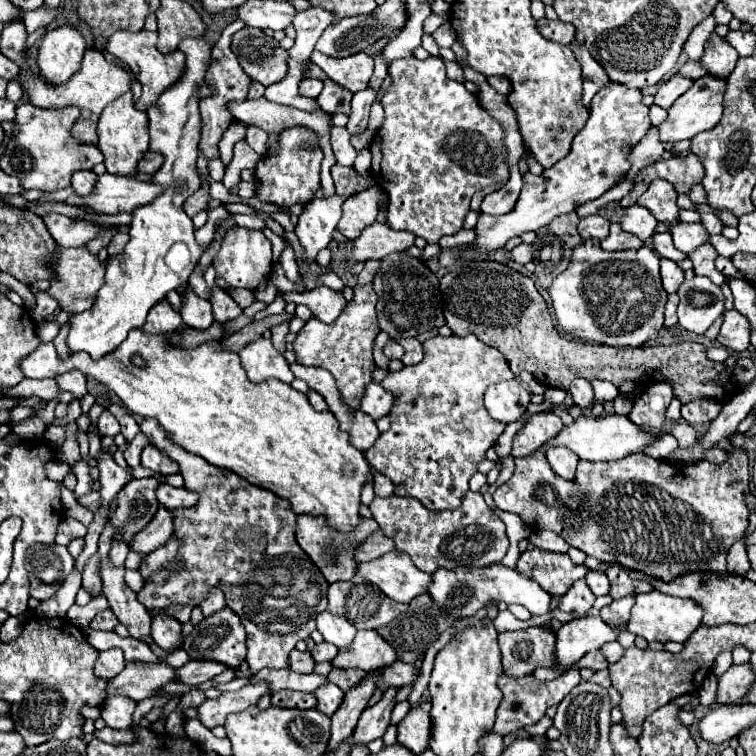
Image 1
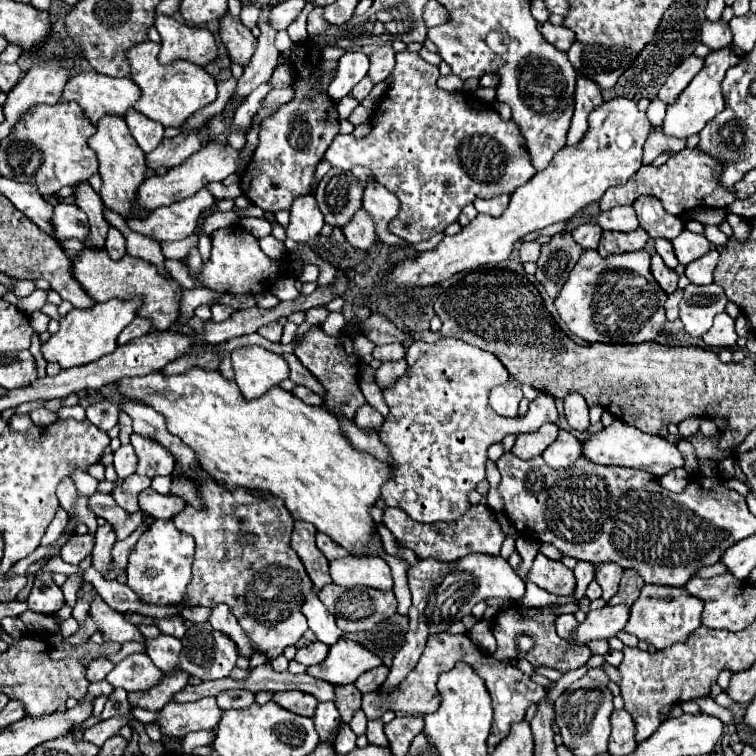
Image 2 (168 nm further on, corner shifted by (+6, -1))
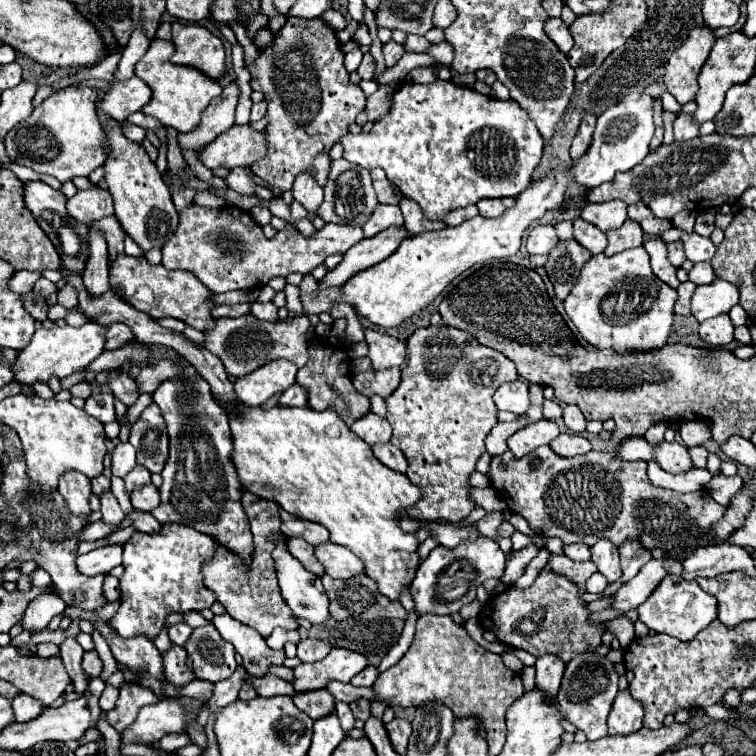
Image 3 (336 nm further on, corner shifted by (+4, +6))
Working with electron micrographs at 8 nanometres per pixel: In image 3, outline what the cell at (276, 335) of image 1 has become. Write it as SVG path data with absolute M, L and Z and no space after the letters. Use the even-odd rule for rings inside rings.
M253 303L251 305L251 313L257 317L257 319L261 319L261 321L269 321L269 323L275 323L275 321L279 321L279 317L277 317L277 307L273 305L273 303Z

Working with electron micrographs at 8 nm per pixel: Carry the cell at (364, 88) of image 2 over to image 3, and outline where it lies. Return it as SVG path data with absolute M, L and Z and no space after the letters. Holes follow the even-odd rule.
M365 53L365 57L363 57L357 73L361 75L363 81L371 81L373 79L373 75L375 75L375 59L371 57L371 53Z

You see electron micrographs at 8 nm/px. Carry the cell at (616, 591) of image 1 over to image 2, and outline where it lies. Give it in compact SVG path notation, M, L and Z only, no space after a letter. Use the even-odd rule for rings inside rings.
M605 562L599 564L595 570L595 582L603 588L603 600L609 600L615 596L617 588L619 588L619 580L621 580L623 568L619 564L613 562Z

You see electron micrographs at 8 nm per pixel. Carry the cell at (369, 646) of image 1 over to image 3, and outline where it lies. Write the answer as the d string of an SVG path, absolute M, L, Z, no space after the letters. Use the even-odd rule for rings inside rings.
M333 647L325 659L317 663L301 663L299 667L295 667L293 687L295 691L311 691L311 689L323 689L331 679L349 683L351 677L355 677L367 665L369 665L367 657L363 657L361 653Z

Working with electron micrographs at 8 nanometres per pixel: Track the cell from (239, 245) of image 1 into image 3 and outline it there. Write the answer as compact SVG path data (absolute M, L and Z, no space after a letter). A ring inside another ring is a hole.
M191 205L179 217L179 227L163 247L163 265L167 269L183 269L193 273L213 293L261 289L269 279L287 277L295 271L307 275L321 265L329 255L345 253L351 245L363 239L361 227L327 223L311 239L299 231L279 231L273 239L265 239L261 225L237 207L205 209Z

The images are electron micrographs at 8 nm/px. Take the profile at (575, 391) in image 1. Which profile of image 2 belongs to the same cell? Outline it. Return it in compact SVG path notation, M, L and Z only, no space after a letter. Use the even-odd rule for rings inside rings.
M571 394L565 398L565 420L573 430L585 432L589 428L589 408L581 394Z

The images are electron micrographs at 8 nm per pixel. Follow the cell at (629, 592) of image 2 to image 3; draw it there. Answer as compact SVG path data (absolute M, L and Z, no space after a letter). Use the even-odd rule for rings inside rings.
M621 545L619 547L619 553L621 553L621 567L623 567L623 575L621 575L621 581L627 583L631 581L639 569L651 559L651 553L647 553L647 549L639 549L639 545Z

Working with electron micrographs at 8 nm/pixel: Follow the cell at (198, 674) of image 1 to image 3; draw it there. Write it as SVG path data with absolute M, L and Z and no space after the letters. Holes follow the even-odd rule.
M123 683L121 695L119 695L119 701L117 701L117 707L107 713L107 721L111 723L111 727L115 727L115 731L119 735L123 735L123 729L127 729L135 721L137 711L141 707L153 705L157 701L159 701L159 697L151 689L141 687L141 685Z

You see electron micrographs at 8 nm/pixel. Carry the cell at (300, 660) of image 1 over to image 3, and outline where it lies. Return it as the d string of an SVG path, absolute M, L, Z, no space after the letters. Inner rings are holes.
M229 613L215 615L211 621L221 637L229 641L243 657L243 667L249 675L265 675L269 665L283 665L285 651L273 651L255 629L239 623Z

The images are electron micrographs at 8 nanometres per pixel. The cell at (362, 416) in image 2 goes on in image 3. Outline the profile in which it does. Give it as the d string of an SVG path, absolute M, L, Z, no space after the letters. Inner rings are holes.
M369 411L361 419L357 419L351 425L351 431L355 435L359 435L363 441L367 441L369 445L385 443L385 441L391 439L391 425L389 425L389 421L385 417L375 415L373 411Z

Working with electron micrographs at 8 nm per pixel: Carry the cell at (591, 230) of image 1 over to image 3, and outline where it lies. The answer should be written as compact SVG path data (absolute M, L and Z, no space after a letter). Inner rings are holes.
M583 219L573 221L573 237L585 249L589 249L591 253L601 253L607 247L605 233L601 229L595 229L595 225L591 225L591 223L583 221Z

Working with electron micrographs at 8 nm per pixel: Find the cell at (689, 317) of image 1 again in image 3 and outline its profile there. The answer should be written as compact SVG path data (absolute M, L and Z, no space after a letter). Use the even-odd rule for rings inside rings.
M715 279L709 285L699 285L691 297L691 315L703 323L705 319L729 313L729 309L739 301L739 291L733 283Z

